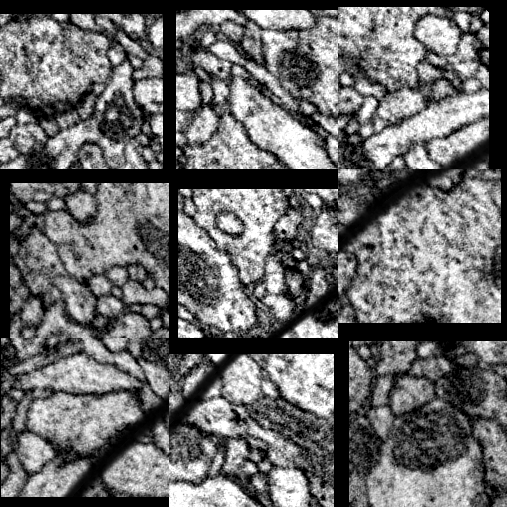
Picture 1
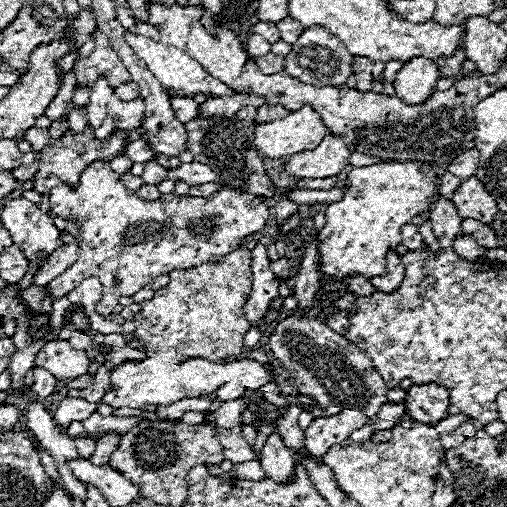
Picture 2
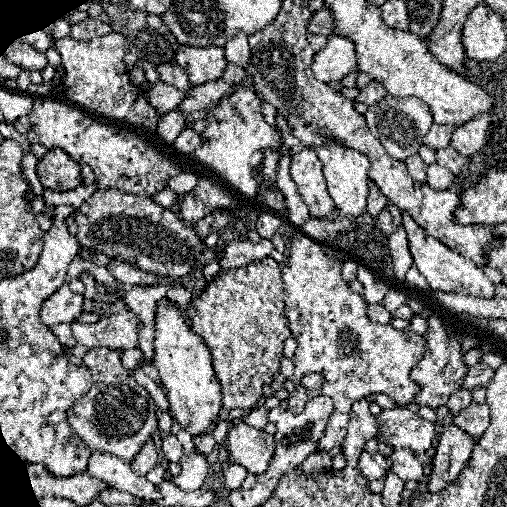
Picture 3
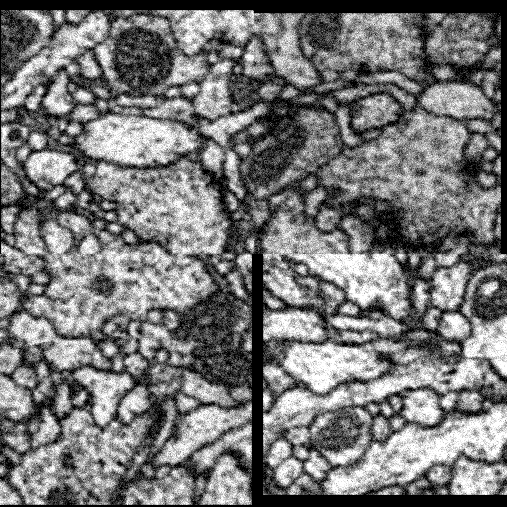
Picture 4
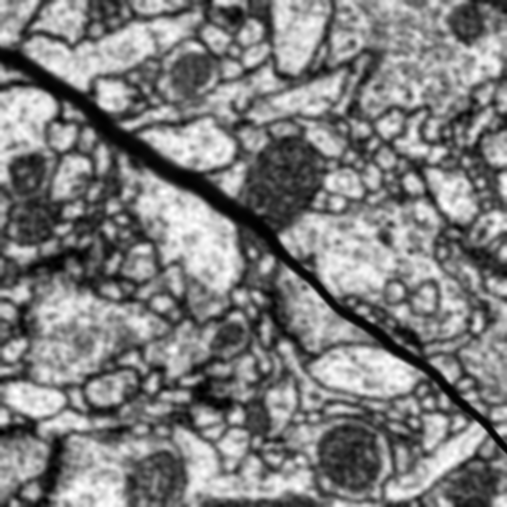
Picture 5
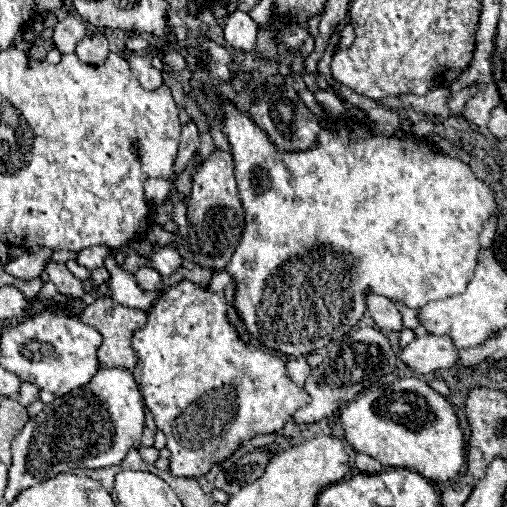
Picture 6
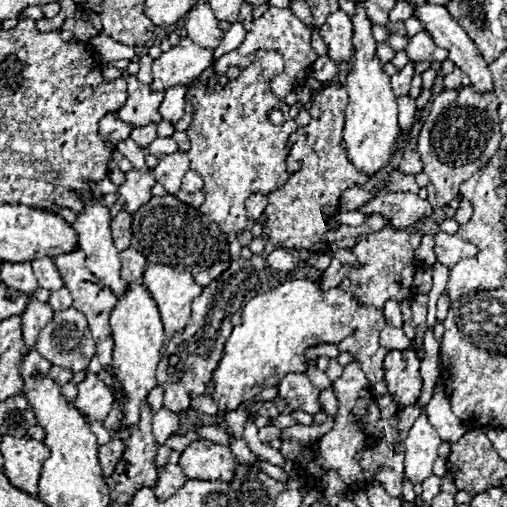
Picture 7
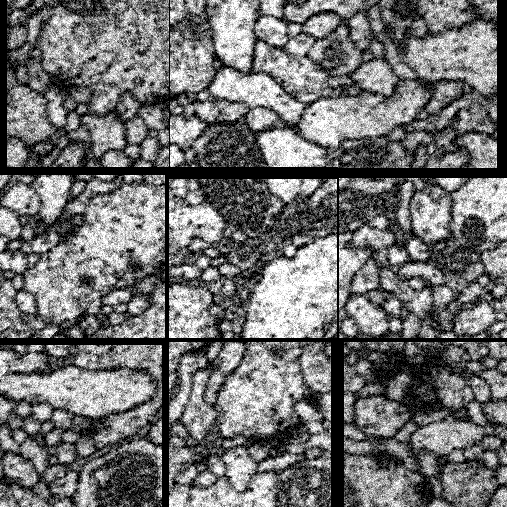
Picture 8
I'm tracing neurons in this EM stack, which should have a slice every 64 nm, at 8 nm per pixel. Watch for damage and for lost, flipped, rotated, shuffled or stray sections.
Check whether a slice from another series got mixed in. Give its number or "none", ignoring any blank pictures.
6

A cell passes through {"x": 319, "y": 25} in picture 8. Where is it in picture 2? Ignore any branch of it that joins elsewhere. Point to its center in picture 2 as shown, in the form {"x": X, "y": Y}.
{"x": 289, "y": 31}

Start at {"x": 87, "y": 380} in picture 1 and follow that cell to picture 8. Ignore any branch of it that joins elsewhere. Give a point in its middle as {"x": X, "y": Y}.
{"x": 256, "y": 90}

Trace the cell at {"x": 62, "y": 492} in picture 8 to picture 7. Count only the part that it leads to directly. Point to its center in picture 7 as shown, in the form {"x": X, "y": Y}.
{"x": 454, "y": 79}

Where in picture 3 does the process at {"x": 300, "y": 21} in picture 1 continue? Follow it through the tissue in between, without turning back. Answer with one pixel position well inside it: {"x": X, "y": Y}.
{"x": 117, "y": 475}

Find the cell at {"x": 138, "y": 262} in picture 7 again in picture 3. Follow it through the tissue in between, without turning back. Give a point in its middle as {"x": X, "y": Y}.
{"x": 376, "y": 202}

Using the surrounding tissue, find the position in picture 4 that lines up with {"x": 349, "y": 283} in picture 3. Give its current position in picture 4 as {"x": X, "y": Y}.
{"x": 162, "y": 315}

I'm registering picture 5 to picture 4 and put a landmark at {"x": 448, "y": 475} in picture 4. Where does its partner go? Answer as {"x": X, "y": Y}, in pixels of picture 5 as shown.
{"x": 86, "y": 24}

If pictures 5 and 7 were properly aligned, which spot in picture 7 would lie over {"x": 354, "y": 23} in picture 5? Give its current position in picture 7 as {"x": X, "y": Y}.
{"x": 11, "y": 178}

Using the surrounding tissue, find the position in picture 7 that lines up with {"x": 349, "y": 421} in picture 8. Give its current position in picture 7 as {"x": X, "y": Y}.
{"x": 406, "y": 344}

